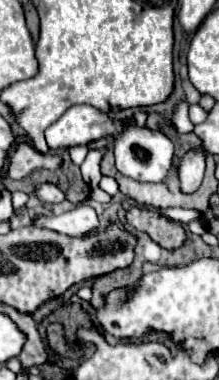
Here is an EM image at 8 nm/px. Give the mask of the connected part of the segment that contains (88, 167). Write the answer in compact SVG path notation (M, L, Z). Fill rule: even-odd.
M103 149L99 151L89 151L87 159L83 161L81 165L81 175L85 179L85 183L91 187L91 189L97 189L99 187L99 181L101 181L101 171L99 171L99 161L103 157Z

